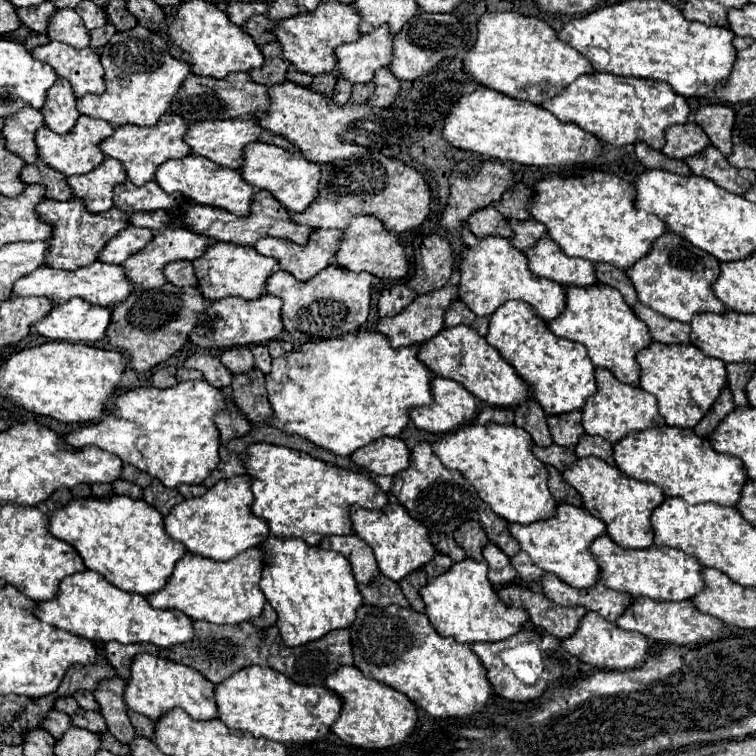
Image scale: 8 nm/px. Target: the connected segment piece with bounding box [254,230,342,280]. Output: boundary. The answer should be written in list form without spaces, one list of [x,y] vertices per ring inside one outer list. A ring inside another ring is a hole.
[[[314,230],[308,236],[308,244],[298,246],[290,240],[276,238],[260,238],[254,244],[254,250],[262,256],[270,256],[278,260],[284,272],[290,272],[296,280],[308,280],[316,276],[322,268],[332,264],[332,256],[336,256],[336,244],[340,242],[342,232],[332,230]]]

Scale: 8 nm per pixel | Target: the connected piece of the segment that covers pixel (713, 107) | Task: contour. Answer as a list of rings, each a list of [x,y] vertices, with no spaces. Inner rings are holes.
[[[706,104],[696,110],[694,120],[708,134],[712,146],[716,146],[724,156],[732,152],[732,124],[734,124],[732,108],[724,104]]]

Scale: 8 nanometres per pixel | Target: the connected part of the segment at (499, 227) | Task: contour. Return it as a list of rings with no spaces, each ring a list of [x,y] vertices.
[[[486,206],[472,212],[466,222],[468,222],[470,232],[478,238],[484,238],[484,236],[508,238],[512,234],[510,226],[506,224],[506,218],[494,206]]]

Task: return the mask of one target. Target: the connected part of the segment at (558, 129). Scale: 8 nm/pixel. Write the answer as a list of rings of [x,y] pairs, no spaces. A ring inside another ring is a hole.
[[[478,88],[452,106],[444,120],[442,138],[460,150],[528,166],[572,166],[590,162],[602,152],[596,136],[588,136],[576,124],[558,124],[544,108],[500,96],[500,92],[492,92],[490,88]]]

